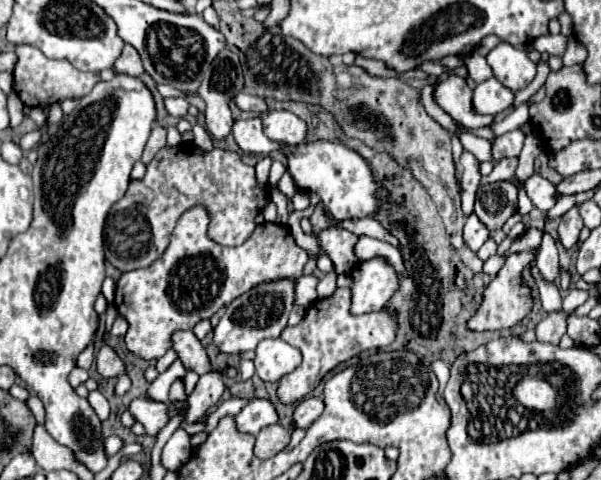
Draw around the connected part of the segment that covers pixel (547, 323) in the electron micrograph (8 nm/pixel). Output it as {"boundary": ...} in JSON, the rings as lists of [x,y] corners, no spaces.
{"boundary":[[[560,311],[560,313],[548,313],[548,315],[536,325],[536,341],[558,345],[560,337],[566,333],[564,317],[568,317],[568,313],[564,313],[564,311]]]}

